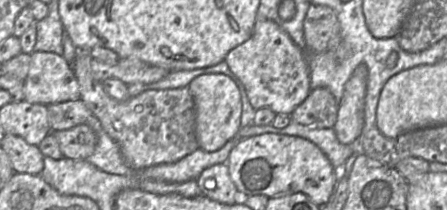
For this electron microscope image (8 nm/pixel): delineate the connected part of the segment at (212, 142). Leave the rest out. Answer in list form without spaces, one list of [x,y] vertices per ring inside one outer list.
[[[222,73],[199,75],[188,88],[195,102],[195,133],[199,148],[207,152],[217,151],[241,129],[241,92],[236,83]]]

